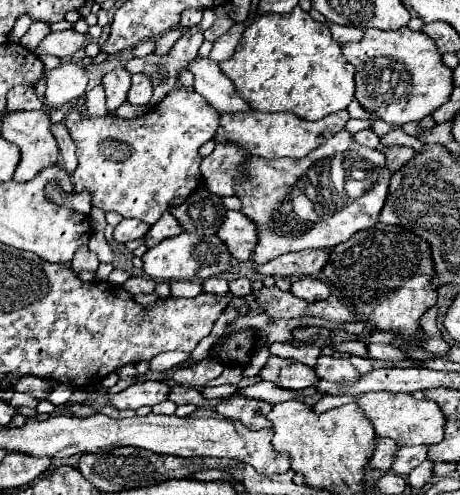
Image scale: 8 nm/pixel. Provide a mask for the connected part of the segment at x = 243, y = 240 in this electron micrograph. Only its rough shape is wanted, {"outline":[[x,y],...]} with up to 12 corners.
{"outline":[[227,210],[217,236],[233,258],[253,258],[257,226],[245,214]]}

